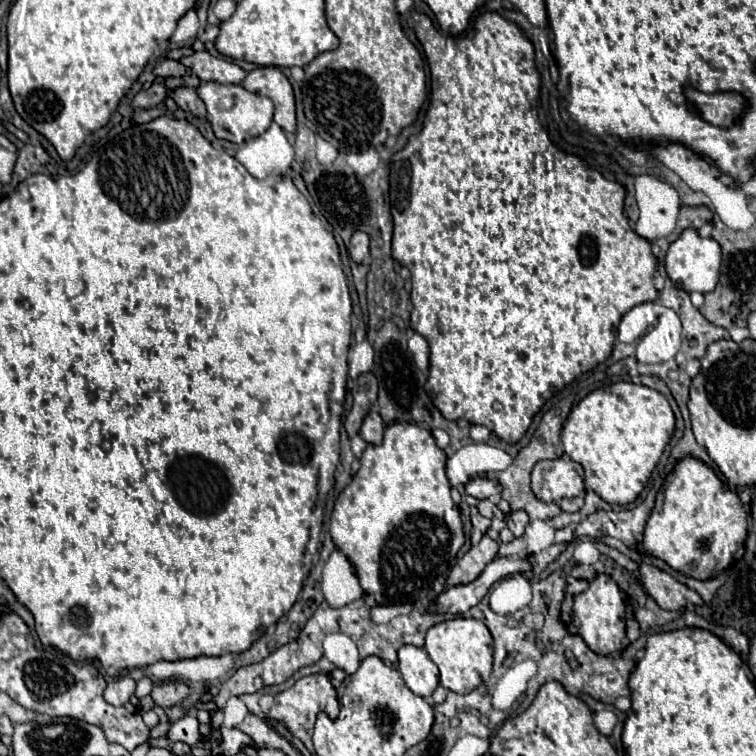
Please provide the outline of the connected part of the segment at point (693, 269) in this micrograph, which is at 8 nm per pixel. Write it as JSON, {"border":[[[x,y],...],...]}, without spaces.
{"border":[[[685,230],[667,250],[665,270],[671,282],[685,292],[711,292],[719,282],[719,266],[721,266],[721,246],[713,238],[701,238],[697,230]]]}

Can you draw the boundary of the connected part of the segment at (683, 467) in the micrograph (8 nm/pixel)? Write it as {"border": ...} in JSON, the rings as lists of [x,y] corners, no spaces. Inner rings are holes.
{"border":[[[679,460],[675,470],[667,476],[663,492],[659,492],[659,500],[655,500],[655,508],[651,510],[651,516],[645,526],[643,546],[651,556],[661,558],[673,570],[695,580],[709,580],[729,566],[747,536],[747,512],[739,496],[731,492],[707,464],[701,464],[701,460]]]}

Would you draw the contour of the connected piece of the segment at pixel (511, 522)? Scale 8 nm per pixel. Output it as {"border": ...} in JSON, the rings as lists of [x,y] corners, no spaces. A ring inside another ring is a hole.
{"border":[[[517,510],[517,512],[511,512],[511,514],[509,514],[509,518],[507,518],[507,528],[509,528],[515,536],[523,536],[527,522],[529,522],[527,514],[521,512],[521,510]]]}

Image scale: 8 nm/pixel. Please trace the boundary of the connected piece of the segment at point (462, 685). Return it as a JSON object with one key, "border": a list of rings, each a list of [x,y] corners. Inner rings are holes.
{"border":[[[451,618],[451,620],[445,620],[445,622],[431,626],[427,630],[425,650],[441,672],[441,676],[439,676],[441,686],[451,692],[467,694],[467,692],[475,690],[491,674],[493,638],[481,620]]]}

